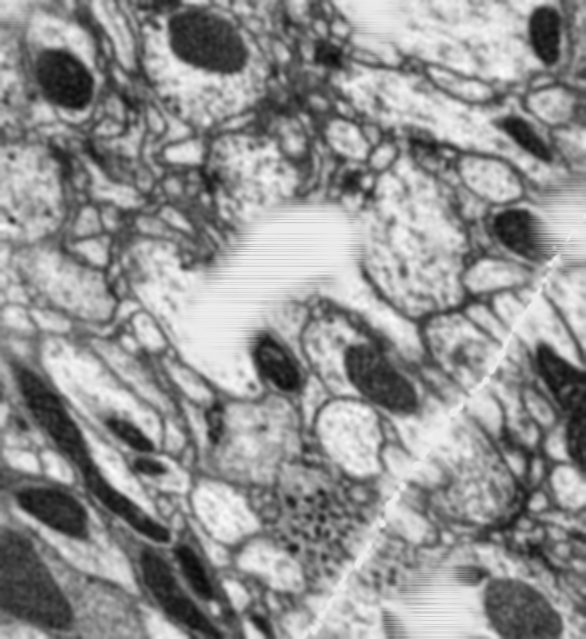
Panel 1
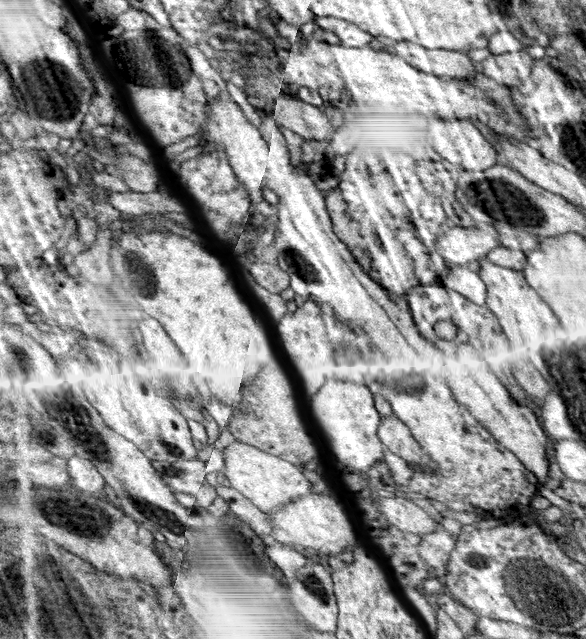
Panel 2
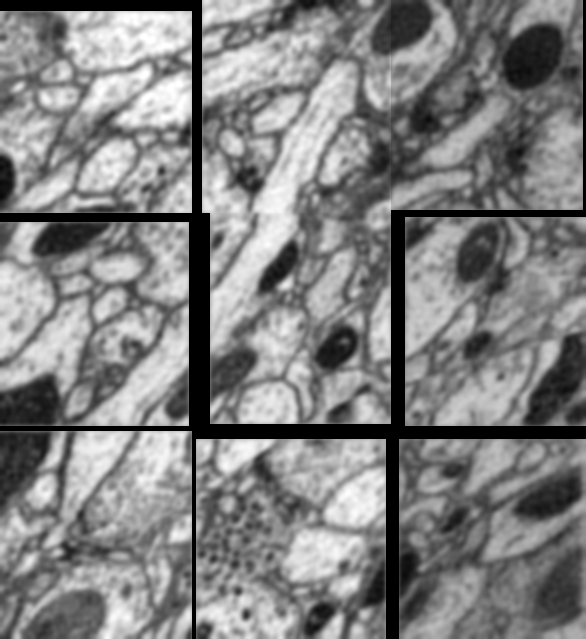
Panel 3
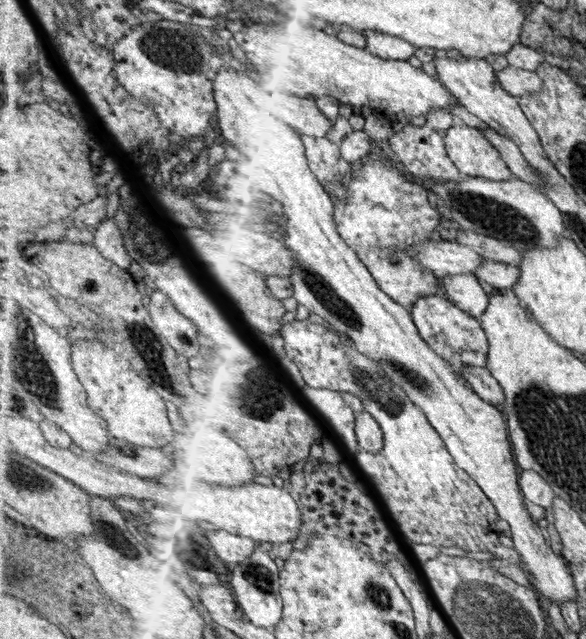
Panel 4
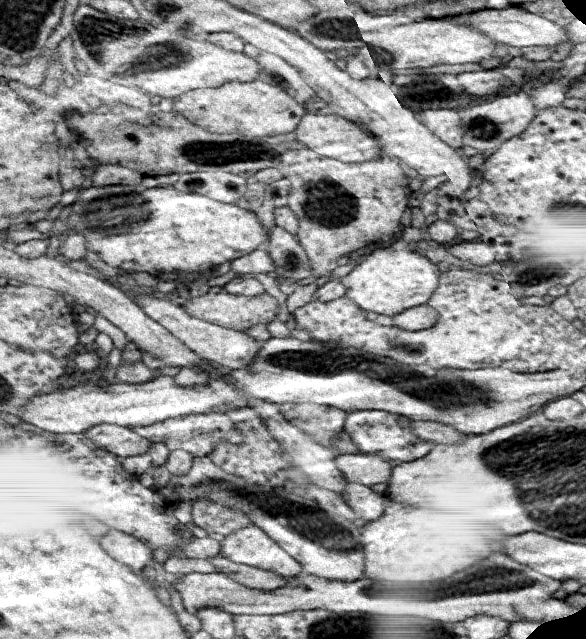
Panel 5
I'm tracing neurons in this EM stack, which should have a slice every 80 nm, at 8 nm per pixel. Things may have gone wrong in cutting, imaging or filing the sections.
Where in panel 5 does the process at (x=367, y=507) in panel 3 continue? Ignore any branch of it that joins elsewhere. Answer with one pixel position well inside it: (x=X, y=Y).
(x=337, y=138)

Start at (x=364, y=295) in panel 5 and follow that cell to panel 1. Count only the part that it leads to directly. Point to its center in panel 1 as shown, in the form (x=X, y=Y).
(x=350, y=431)

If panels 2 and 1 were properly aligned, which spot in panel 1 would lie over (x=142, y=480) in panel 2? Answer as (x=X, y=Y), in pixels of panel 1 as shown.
(x=106, y=471)

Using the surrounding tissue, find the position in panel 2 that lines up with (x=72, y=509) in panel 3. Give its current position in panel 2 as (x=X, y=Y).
(x=540, y=479)

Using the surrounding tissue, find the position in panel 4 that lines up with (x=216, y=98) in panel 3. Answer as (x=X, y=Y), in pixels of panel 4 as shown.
(x=377, y=101)

